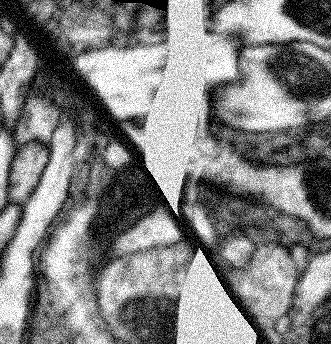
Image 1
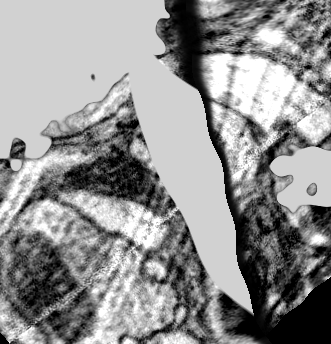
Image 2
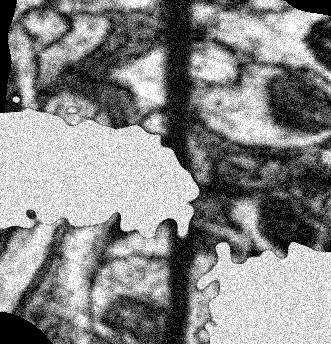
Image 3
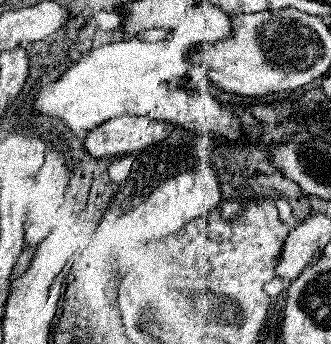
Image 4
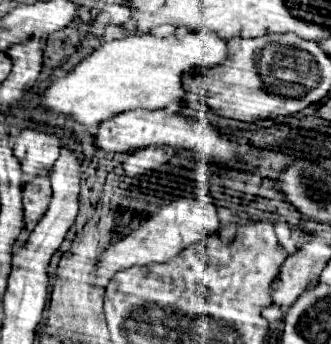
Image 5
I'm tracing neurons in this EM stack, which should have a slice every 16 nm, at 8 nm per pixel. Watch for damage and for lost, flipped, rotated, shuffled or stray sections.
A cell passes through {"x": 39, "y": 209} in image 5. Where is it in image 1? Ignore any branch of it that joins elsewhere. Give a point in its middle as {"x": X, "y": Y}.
{"x": 30, "y": 162}

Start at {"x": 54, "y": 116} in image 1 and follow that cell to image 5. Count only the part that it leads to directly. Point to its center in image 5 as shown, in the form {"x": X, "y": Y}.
{"x": 37, "y": 152}

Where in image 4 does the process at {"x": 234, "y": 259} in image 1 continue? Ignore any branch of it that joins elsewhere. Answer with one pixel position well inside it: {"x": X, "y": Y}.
{"x": 231, "y": 208}

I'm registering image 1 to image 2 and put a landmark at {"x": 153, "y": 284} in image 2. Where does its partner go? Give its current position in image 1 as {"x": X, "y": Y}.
{"x": 251, "y": 262}

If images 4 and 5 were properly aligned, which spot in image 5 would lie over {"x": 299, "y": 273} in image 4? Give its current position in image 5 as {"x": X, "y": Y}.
{"x": 298, "y": 298}

